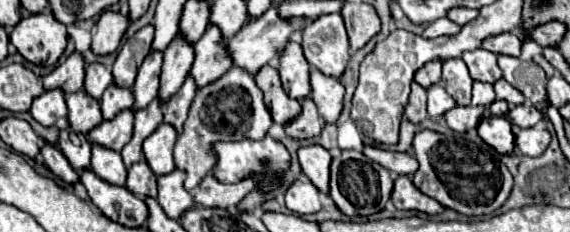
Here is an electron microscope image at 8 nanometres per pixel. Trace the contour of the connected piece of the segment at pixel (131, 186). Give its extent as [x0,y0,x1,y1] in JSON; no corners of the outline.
[127,161,157,199]

